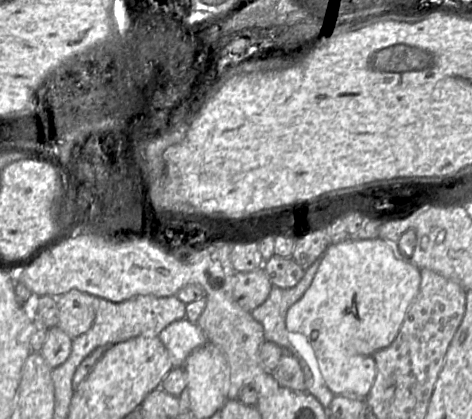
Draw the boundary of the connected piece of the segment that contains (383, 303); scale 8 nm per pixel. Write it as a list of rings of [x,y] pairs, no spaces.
[[[381,238],[347,239],[331,244],[304,295],[287,311],[285,327],[288,337],[300,332],[308,352],[319,364],[327,387],[336,395],[365,399],[376,377],[374,355],[387,348],[396,338],[406,312],[420,287],[420,269],[396,254],[394,248]]]

